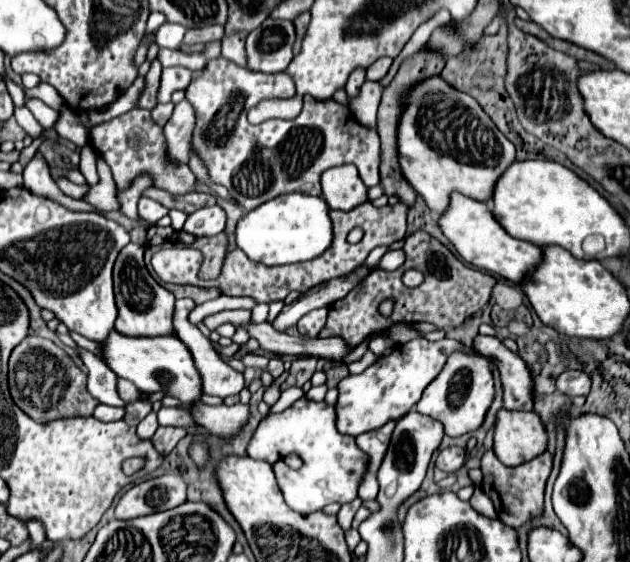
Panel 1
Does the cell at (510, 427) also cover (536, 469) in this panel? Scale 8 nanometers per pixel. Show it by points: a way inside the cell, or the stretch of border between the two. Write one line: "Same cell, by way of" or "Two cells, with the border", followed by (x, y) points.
Two cells, with the border (492, 450), (494, 450), (496, 457), (508, 467), (517, 467), (522, 463), (526, 463), (526, 461), (531, 461), (543, 452), (547, 452)

